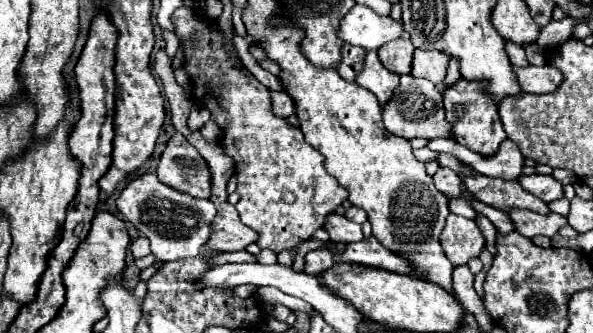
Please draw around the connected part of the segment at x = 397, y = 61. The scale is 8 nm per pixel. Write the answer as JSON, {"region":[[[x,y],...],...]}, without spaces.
{"region":[[[396,39],[378,49],[378,57],[384,67],[394,71],[396,75],[408,75],[412,71],[412,53],[414,45],[410,43],[410,39]]]}

